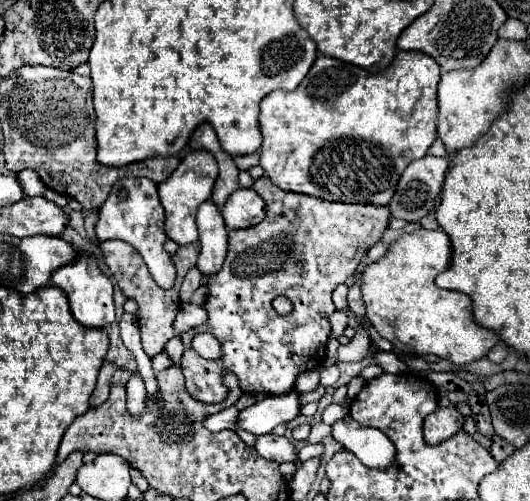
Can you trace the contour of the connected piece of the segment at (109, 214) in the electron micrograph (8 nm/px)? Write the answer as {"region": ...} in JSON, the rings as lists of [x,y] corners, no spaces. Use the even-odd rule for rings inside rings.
{"region":[[[121,179],[109,199],[105,201],[105,205],[99,209],[99,221],[95,225],[95,233],[99,241],[109,241],[109,239],[119,239],[129,243],[131,247],[135,247],[139,251],[139,255],[145,259],[153,279],[163,287],[163,289],[171,289],[175,283],[175,267],[171,263],[171,255],[163,249],[163,243],[167,239],[165,235],[165,211],[159,203],[159,195],[157,195],[157,185],[151,183],[151,179]],[[127,191],[127,199],[119,199],[119,193]]]}

